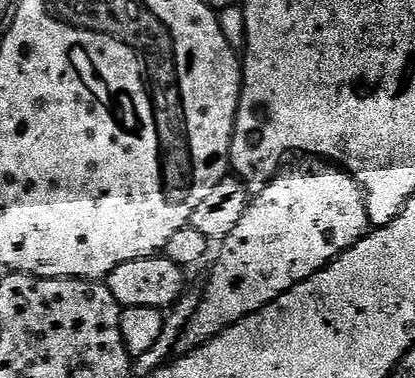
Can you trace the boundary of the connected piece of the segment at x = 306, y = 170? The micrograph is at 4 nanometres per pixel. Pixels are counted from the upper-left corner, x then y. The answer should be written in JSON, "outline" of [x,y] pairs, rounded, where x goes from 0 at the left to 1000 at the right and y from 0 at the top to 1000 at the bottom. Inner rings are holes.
{"outline":[[[730,421],[723,437],[711,437],[704,447],[692,447],[692,442],[675,444],[672,455],[663,460],[663,471],[636,500],[627,500],[612,513],[610,529],[595,545],[590,569],[581,569],[581,590],[571,590],[571,601],[561,601],[561,611],[552,611],[552,622],[537,630],[533,646],[525,651],[525,659],[530,656],[528,683],[520,685],[518,704],[508,712],[508,735],[501,738],[499,754],[492,751],[487,757],[489,788],[484,791],[484,802],[475,812],[475,823],[465,823],[465,844],[455,844],[446,876],[427,897],[422,934],[439,939],[465,929],[475,918],[492,913],[504,897],[533,886],[533,876],[561,865],[581,844],[590,844],[600,833],[629,823],[629,812],[658,802],[677,780],[687,780],[687,770],[716,759],[716,749],[745,738],[764,717],[773,717],[786,701],[798,698],[834,659],[851,653],[872,627],[882,627],[887,614],[889,587],[884,579],[882,519],[863,484],[841,460],[827,455],[824,444],[810,442],[805,434],[790,431],[778,421]]]}

